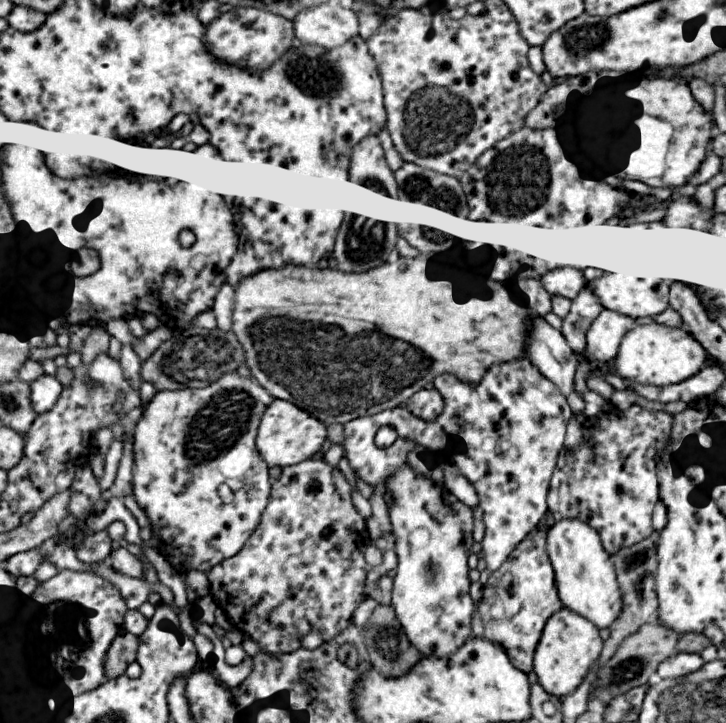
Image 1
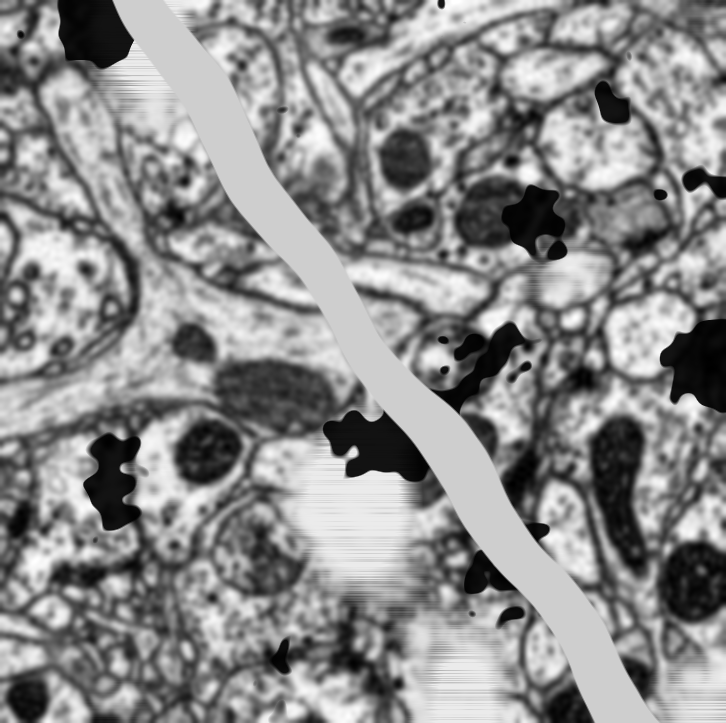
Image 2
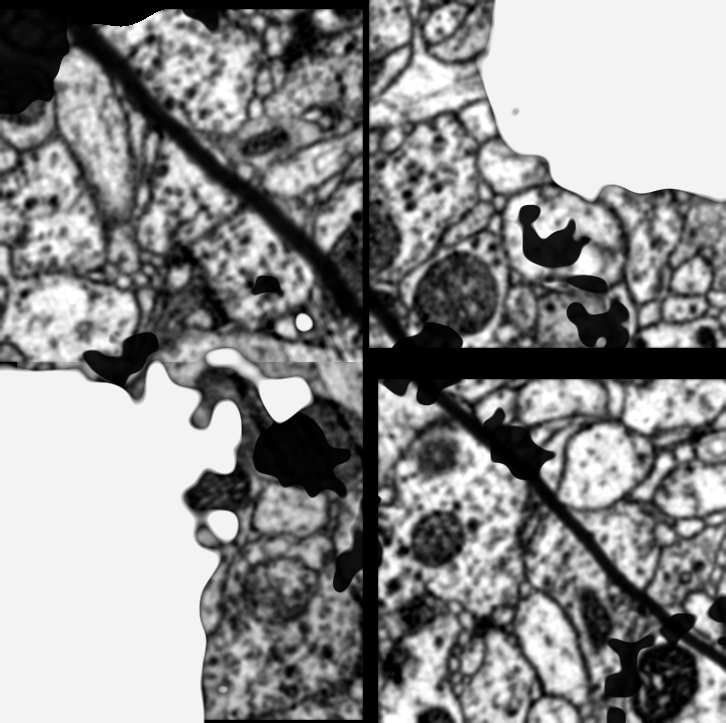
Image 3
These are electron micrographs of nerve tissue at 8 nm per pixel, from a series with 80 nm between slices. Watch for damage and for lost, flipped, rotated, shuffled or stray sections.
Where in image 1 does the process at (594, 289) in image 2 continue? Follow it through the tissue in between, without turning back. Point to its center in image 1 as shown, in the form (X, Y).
(636, 292)

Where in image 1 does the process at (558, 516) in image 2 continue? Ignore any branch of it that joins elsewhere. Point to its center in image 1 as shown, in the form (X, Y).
(587, 582)

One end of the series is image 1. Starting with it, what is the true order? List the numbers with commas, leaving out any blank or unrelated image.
1, 3, 2

